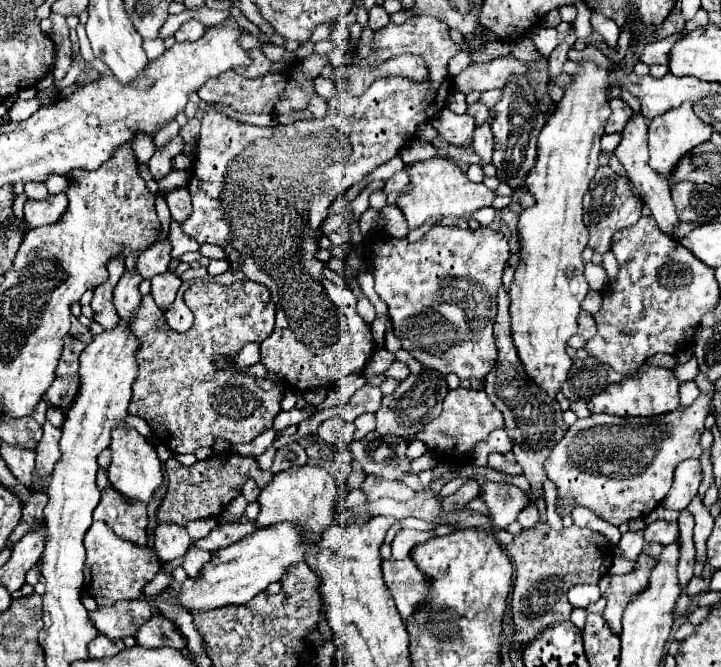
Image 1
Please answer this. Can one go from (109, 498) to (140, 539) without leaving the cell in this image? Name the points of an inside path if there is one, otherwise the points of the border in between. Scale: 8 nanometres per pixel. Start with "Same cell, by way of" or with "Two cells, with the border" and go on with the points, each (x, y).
Same cell, by way of (121, 511), (124, 519)

